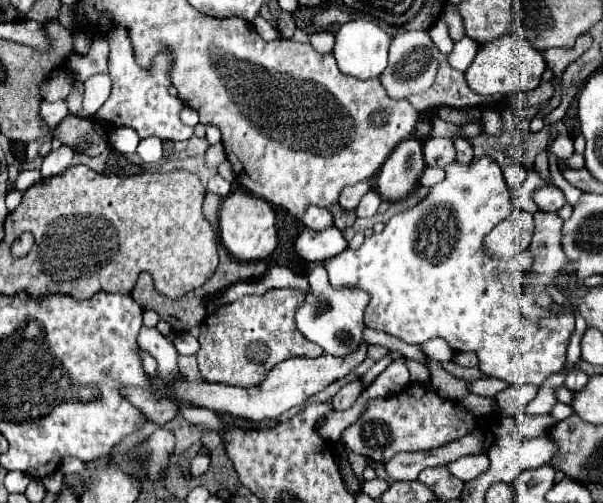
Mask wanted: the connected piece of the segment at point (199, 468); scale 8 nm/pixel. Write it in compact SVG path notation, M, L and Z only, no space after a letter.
M198 454L190 462L190 475L202 475L210 465L208 455Z

